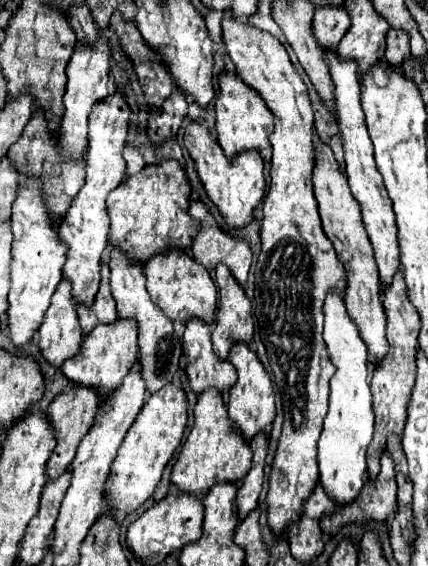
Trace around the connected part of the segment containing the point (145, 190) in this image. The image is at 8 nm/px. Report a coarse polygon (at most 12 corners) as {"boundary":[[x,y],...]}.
{"boundary":[[146,165],[108,195],[110,241],[140,263],[188,249],[186,169]]}

